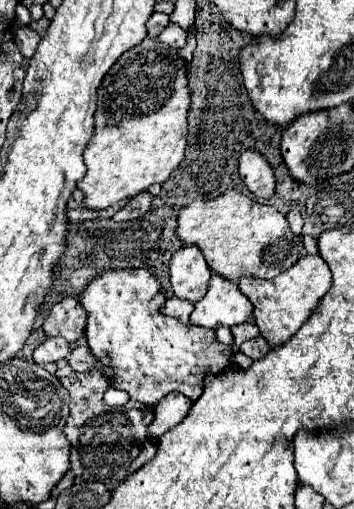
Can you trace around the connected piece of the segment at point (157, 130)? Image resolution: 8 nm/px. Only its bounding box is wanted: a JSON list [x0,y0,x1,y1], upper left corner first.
[79,38,191,210]

